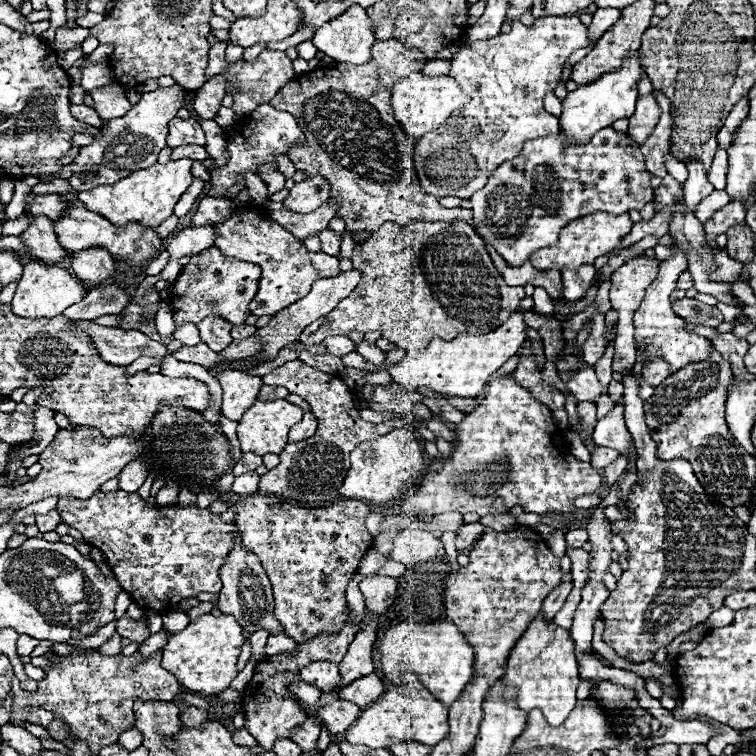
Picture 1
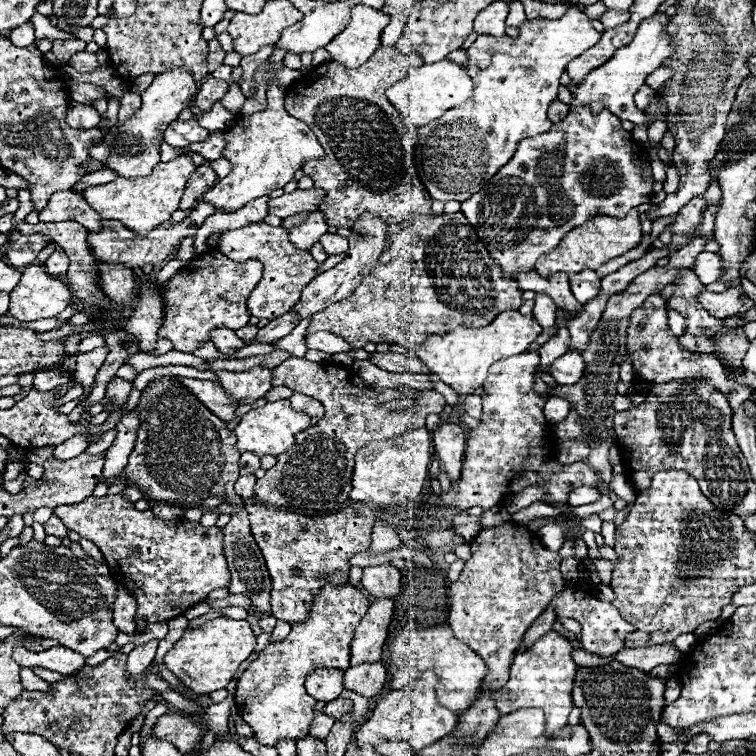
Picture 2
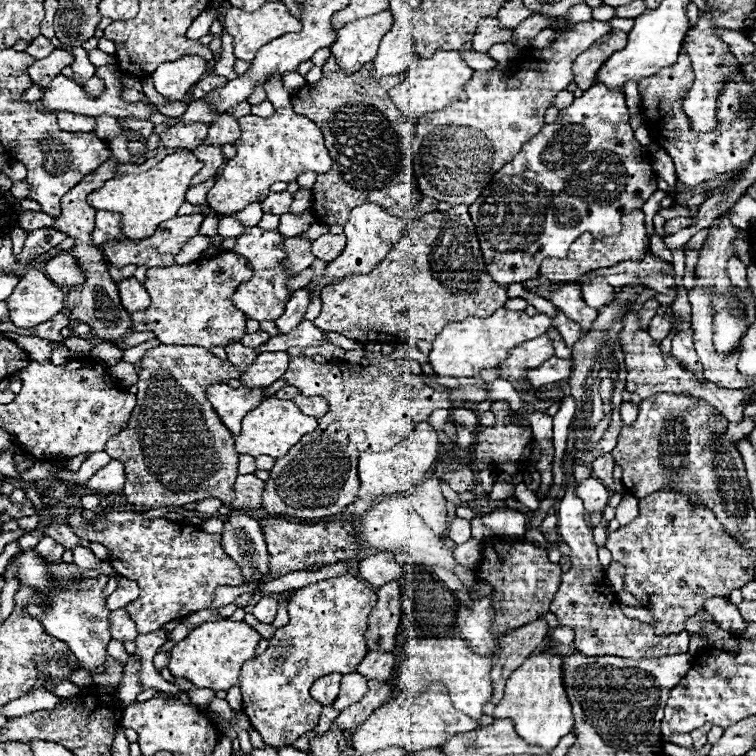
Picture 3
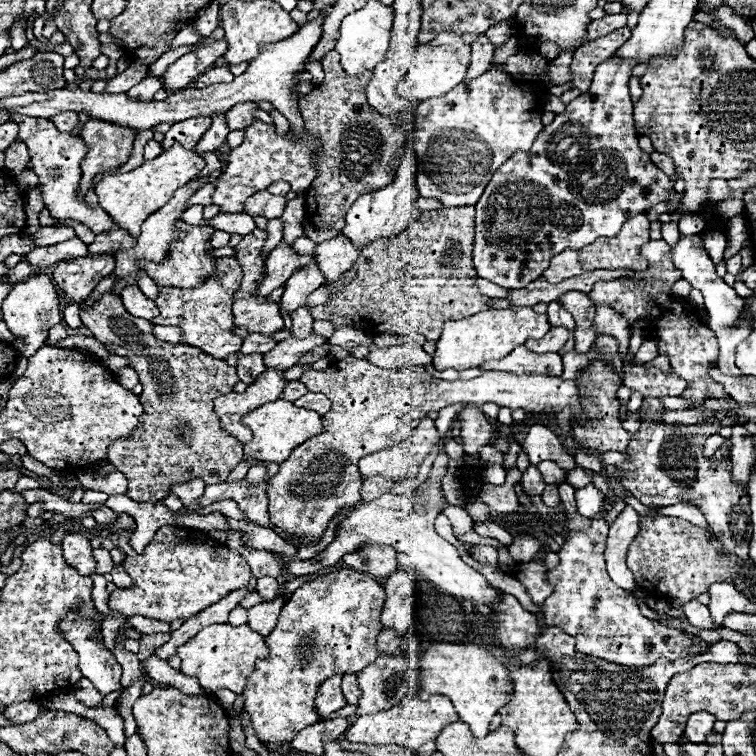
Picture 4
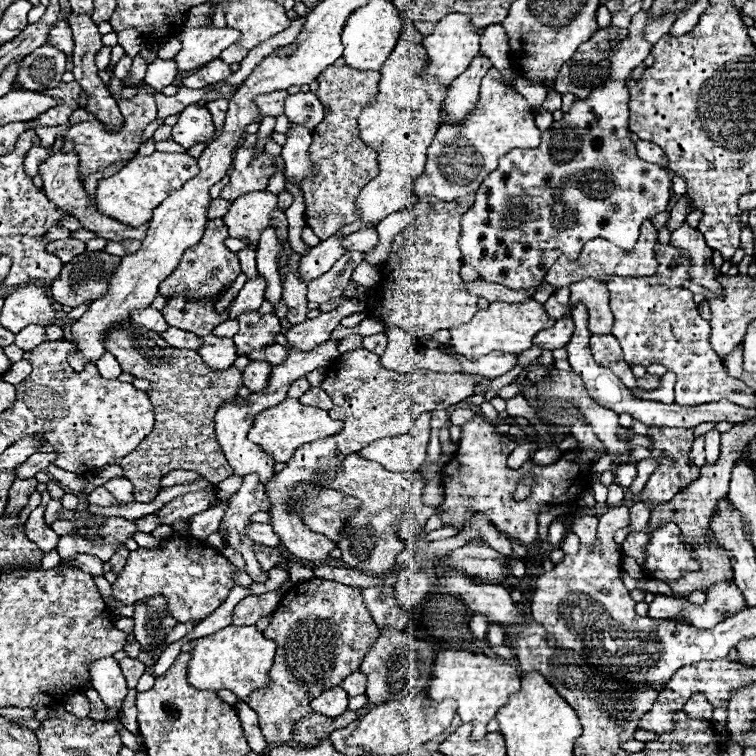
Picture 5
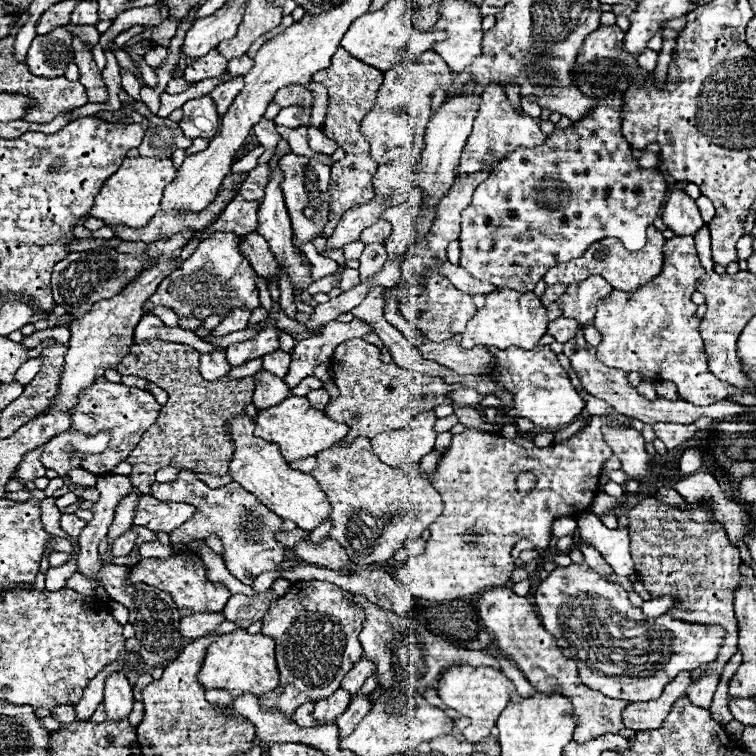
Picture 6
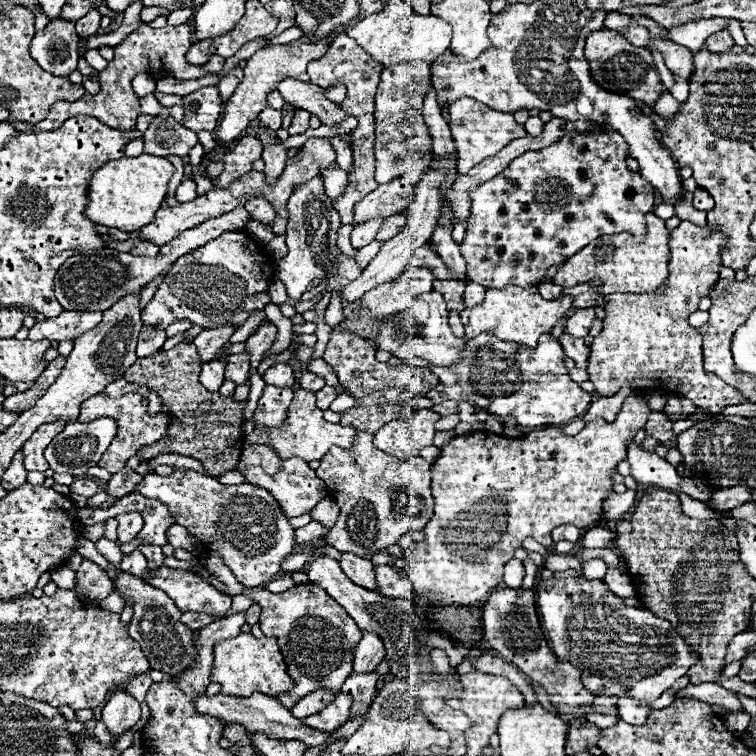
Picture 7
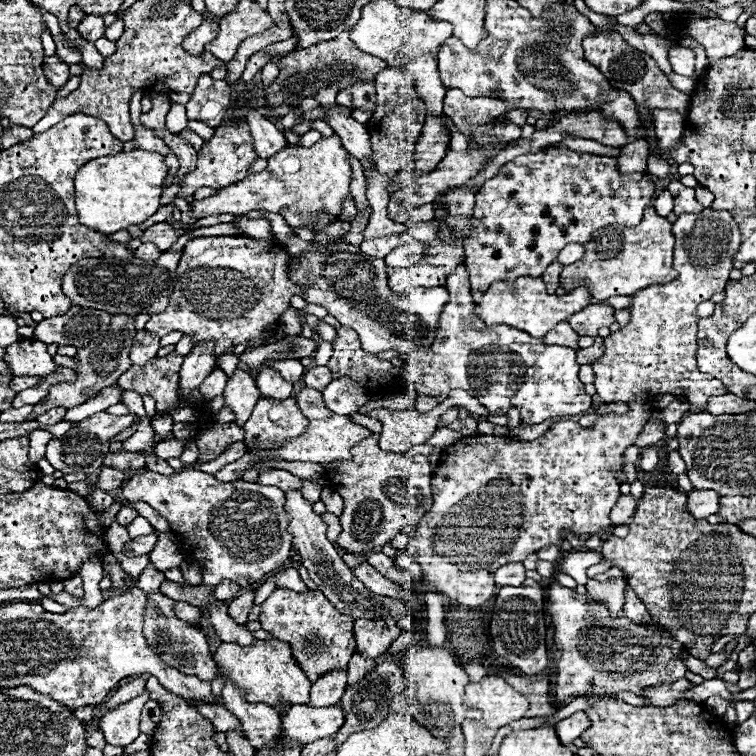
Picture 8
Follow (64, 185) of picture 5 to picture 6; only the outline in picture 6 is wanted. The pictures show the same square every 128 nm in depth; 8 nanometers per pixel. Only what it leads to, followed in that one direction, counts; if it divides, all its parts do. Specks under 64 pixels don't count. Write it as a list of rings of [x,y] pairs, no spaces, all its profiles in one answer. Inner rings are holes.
[[[234,174],[234,176],[226,176],[224,184],[220,186],[220,192],[216,196],[216,200],[200,214],[178,214],[178,212],[156,212],[154,218],[142,226],[140,230],[128,230],[126,226],[110,226],[116,232],[116,238],[120,240],[142,240],[142,242],[156,242],[160,236],[172,236],[176,232],[182,230],[202,230],[206,228],[218,214],[220,210],[228,204],[226,200],[230,198],[230,188],[234,186],[236,180],[240,180],[242,174]]]

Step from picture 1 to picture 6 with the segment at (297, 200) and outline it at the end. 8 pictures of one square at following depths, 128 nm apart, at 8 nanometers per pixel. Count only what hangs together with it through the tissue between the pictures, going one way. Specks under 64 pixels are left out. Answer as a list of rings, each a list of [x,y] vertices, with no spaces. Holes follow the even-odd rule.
[[[236,196],[220,214],[220,218],[212,224],[208,230],[210,234],[216,230],[222,232],[234,232],[238,236],[246,236],[256,232],[258,226],[258,208],[260,200],[246,200],[242,196]]]

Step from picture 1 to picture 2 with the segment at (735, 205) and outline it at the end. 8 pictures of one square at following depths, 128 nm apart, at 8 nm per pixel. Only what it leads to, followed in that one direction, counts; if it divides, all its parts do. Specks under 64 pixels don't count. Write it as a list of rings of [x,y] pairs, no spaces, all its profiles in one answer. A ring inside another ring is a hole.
[[[714,234],[696,238],[688,248],[682,248],[680,252],[672,254],[670,262],[666,266],[654,266],[652,270],[646,270],[644,274],[636,276],[634,282],[624,292],[618,292],[618,294],[610,296],[608,304],[606,304],[606,310],[602,314],[602,320],[600,320],[598,328],[594,330],[588,348],[582,352],[584,360],[586,360],[584,378],[580,382],[576,382],[574,386],[560,386],[558,388],[558,392],[560,392],[558,396],[570,400],[576,406],[576,410],[580,412],[580,416],[582,416],[582,420],[586,424],[584,428],[598,432],[598,436],[602,440],[612,442],[612,436],[606,432],[606,426],[612,426],[612,418],[616,414],[616,410],[612,410],[612,400],[616,396],[616,384],[620,380],[618,370],[620,370],[620,362],[622,362],[624,350],[626,350],[626,328],[630,324],[632,310],[636,310],[654,290],[664,288],[666,284],[674,282],[674,278],[680,274],[680,270],[694,270],[698,254],[704,252],[706,242],[710,242],[710,240],[714,240]]]

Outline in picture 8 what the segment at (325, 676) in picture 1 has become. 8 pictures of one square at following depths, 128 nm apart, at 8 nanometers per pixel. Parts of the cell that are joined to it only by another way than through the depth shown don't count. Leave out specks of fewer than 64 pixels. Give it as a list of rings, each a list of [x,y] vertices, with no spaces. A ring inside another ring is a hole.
[[[294,704],[286,716],[282,716],[284,726],[284,740],[286,742],[300,742],[308,744],[320,738],[334,736],[344,726],[344,710],[342,706],[330,706],[330,708],[312,708],[304,704]]]

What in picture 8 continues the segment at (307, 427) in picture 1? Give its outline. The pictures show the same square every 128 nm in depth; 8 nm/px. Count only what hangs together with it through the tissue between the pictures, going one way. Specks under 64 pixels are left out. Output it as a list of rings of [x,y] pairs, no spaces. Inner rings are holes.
[[[350,378],[332,380],[322,392],[324,404],[336,414],[352,414],[368,402],[368,390]]]

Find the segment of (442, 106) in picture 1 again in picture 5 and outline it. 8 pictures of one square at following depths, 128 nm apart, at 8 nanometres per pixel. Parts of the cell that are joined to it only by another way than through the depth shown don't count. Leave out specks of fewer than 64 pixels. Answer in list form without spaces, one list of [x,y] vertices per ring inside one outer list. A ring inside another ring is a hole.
[[[448,14],[446,18],[442,18],[436,24],[434,34],[426,36],[422,44],[426,48],[428,64],[420,74],[424,74],[424,78],[436,78],[436,82],[440,82],[442,86],[450,86],[450,82],[458,78],[470,66],[472,58],[480,52],[480,36],[476,34],[476,30],[472,30],[468,16],[464,14]]]

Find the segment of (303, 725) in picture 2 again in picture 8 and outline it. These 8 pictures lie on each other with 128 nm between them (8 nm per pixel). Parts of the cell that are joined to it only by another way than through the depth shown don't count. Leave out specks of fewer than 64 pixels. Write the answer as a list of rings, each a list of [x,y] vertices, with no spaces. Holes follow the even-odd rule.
[[[276,588],[264,600],[264,614],[260,614],[262,628],[274,638],[288,642],[292,656],[304,670],[310,682],[332,670],[348,670],[348,662],[354,654],[354,618],[340,614],[320,590],[294,592],[286,588]]]

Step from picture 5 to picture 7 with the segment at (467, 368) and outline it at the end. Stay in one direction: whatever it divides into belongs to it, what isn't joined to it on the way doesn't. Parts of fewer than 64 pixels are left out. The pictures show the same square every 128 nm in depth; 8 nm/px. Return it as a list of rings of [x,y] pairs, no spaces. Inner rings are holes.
[[[428,292],[418,296],[412,306],[402,312],[392,316],[388,322],[380,326],[380,334],[374,336],[372,340],[376,342],[378,350],[388,350],[398,358],[422,358],[432,362],[434,366],[448,366],[456,364],[462,358],[466,342],[462,338],[454,338],[448,326],[448,310],[438,292]]]

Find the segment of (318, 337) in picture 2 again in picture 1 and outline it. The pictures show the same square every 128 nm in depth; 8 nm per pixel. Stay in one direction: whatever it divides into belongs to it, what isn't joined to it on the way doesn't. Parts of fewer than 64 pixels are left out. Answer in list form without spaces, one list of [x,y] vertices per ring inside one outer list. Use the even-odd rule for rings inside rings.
[[[330,336],[324,340],[324,344],[326,344],[326,352],[334,356],[344,356],[356,350],[356,344],[346,336]]]

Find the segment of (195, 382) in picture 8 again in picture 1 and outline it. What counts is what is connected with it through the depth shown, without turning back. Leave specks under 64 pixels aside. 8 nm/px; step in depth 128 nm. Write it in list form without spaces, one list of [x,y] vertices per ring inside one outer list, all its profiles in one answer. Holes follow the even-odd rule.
[[[328,198],[312,214],[296,214],[294,210],[288,210],[284,204],[274,204],[274,202],[268,202],[266,208],[270,218],[280,222],[288,232],[292,232],[296,238],[306,238],[306,236],[316,236],[328,228],[328,222],[334,218],[338,210],[338,202]]]

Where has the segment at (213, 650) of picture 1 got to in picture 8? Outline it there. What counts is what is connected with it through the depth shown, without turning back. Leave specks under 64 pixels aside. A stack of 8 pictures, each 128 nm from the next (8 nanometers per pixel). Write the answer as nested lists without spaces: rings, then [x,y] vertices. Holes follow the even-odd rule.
[[[256,640],[250,646],[238,646],[232,642],[222,642],[214,650],[214,660],[220,668],[222,674],[230,676],[234,686],[244,690],[244,698],[252,704],[278,704],[278,702],[288,702],[292,704],[306,704],[308,702],[308,692],[310,692],[310,682],[302,668],[292,662],[292,654],[288,644],[282,640]]]

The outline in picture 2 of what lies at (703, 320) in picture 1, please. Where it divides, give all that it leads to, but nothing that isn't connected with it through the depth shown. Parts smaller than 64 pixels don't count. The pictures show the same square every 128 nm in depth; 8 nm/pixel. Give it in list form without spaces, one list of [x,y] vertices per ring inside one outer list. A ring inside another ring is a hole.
[[[730,288],[726,292],[722,292],[722,294],[702,292],[698,296],[698,302],[714,318],[726,318],[726,316],[732,316],[732,314],[744,312],[746,307],[748,309],[752,307],[752,300],[744,298],[742,288]]]

